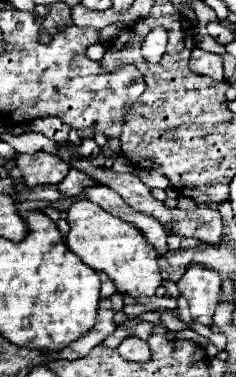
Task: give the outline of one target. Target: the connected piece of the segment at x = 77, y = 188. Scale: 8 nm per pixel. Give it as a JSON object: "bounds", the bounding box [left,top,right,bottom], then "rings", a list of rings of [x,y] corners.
{"bounds":[58,169,102,199],"rings":[[[72,169],[66,175],[66,179],[58,185],[58,191],[62,193],[60,195],[62,199],[68,199],[68,197],[80,197],[84,193],[84,189],[94,187],[94,185],[102,185],[102,183],[96,183],[96,179],[92,179],[90,175],[82,175],[82,171]]]}

